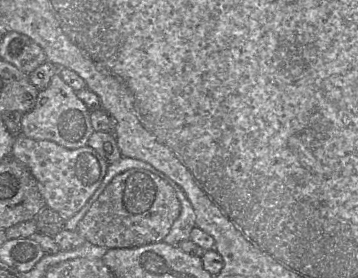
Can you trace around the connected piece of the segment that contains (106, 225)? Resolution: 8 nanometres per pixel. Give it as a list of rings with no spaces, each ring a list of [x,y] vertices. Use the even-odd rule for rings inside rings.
[[[141,168],[116,175],[78,223],[76,231],[87,242],[108,249],[138,248],[162,242],[181,211],[175,190],[162,178]]]

